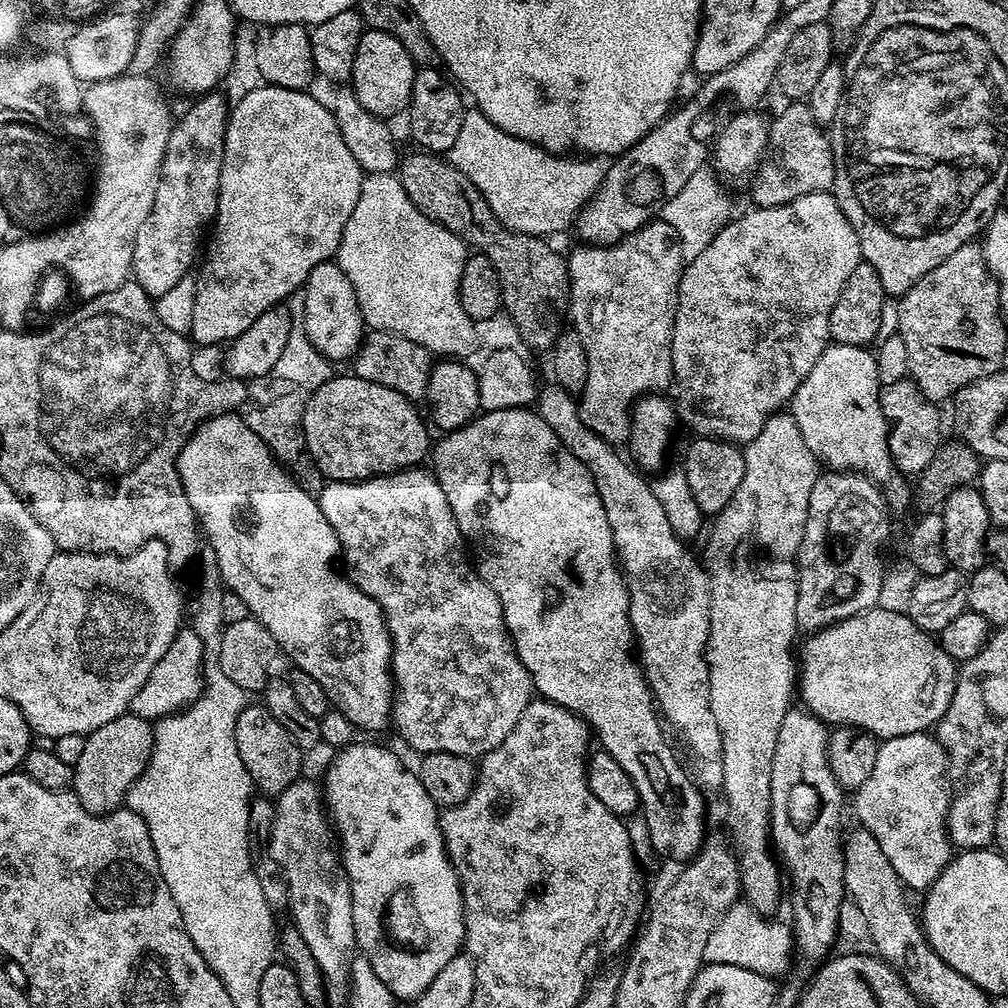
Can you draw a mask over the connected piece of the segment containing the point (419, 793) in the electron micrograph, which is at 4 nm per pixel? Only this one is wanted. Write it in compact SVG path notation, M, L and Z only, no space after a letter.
M353 742L346 748L339 749L328 768L328 773L322 779L322 799L328 809L328 815L332 821L335 835L338 837L338 855L344 865L352 891L352 917L354 918L354 934L356 935L356 947L368 959L370 966L374 966L374 974L382 978L386 984L386 990L396 997L397 1001L415 1002L420 995L438 978L438 973L450 958L461 955L464 947L464 903L460 893L460 879L456 876L454 866L448 860L448 851L444 849L444 839L440 833L440 817L435 802L426 794L419 775L408 768L388 748L380 744L360 744Z

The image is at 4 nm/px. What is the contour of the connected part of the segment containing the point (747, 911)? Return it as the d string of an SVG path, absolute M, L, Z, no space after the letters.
M738 902L726 910L726 914L714 926L710 938L706 942L704 958L710 964L726 966L742 966L742 970L754 970L754 974L762 974L769 978L777 978L794 960L794 937L791 923L776 918L765 918L756 912L747 902Z

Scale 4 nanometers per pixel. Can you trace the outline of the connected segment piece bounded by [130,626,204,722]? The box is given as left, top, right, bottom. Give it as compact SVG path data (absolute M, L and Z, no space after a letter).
M183 627L176 633L174 642L166 650L166 654L155 664L148 675L147 682L138 694L131 699L130 710L135 716L154 722L189 707L203 692L204 647L191 627Z

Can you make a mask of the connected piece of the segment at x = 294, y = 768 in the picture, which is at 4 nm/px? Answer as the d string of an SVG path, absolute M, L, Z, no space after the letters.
M249 703L242 714L238 714L238 722L234 726L234 742L238 746L238 758L242 758L242 766L246 766L253 785L259 791L261 788L265 797L281 796L294 781L301 779L301 747L288 733L286 726L282 726L282 722L278 722L278 718L274 718L274 714L270 714L263 703Z

